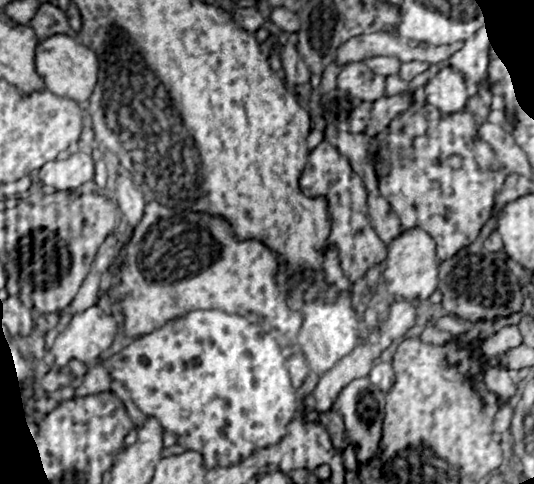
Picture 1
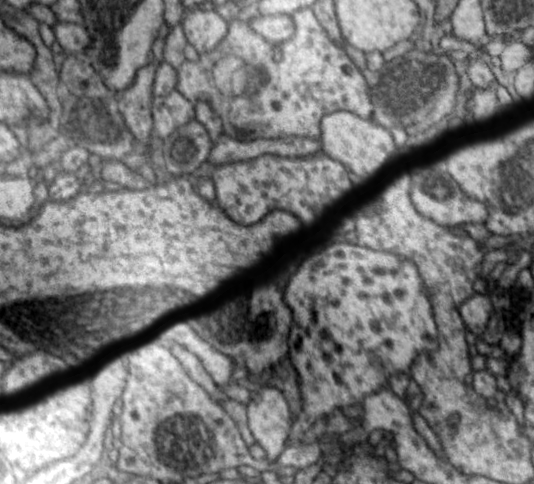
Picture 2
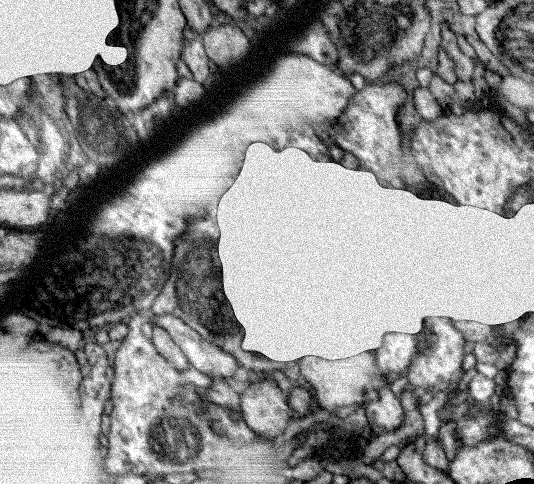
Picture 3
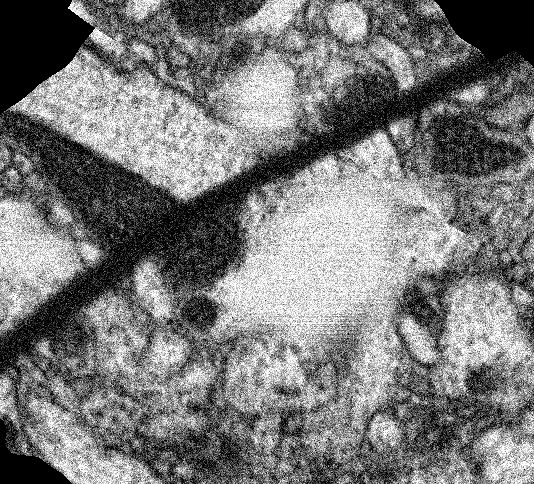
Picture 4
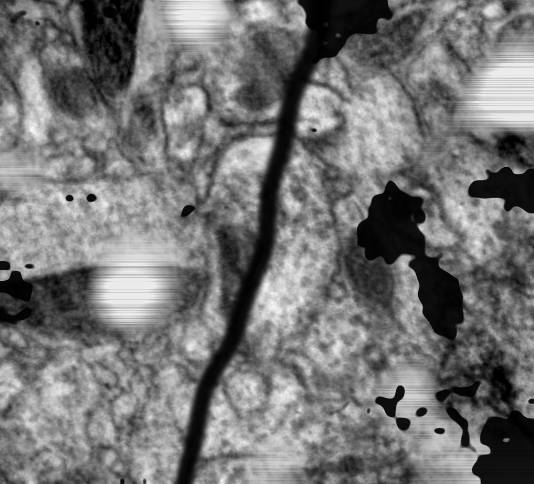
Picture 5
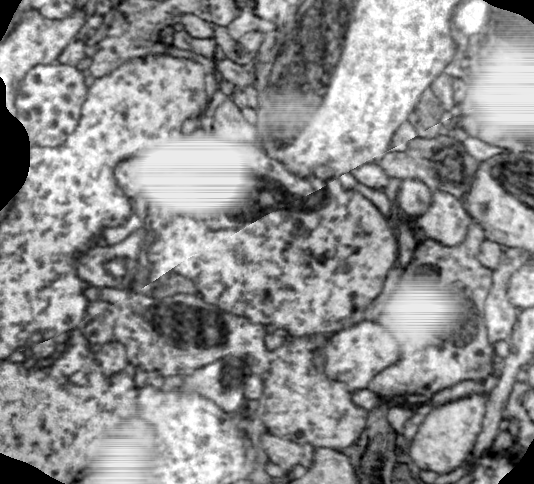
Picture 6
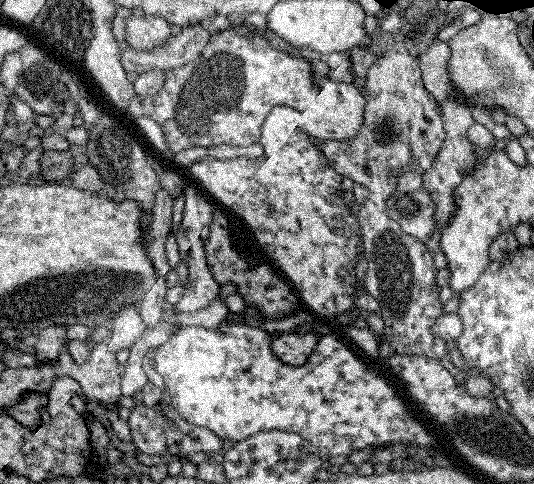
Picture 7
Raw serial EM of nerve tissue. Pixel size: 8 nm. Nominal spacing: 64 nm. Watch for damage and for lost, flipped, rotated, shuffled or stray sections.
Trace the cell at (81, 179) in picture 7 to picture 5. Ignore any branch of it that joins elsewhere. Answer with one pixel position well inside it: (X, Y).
(116, 169)

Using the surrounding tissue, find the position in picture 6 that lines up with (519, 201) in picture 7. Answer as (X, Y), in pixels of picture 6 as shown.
(182, 465)

